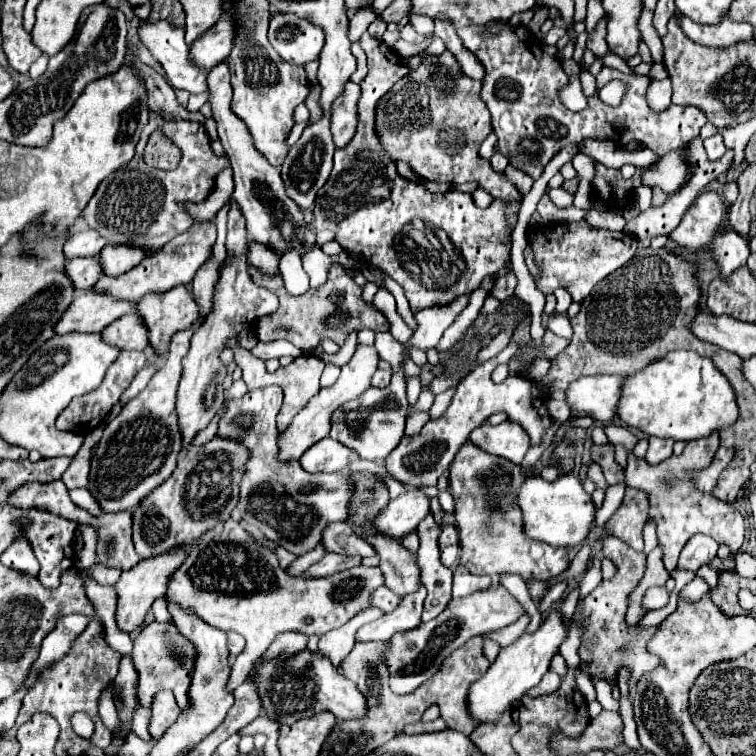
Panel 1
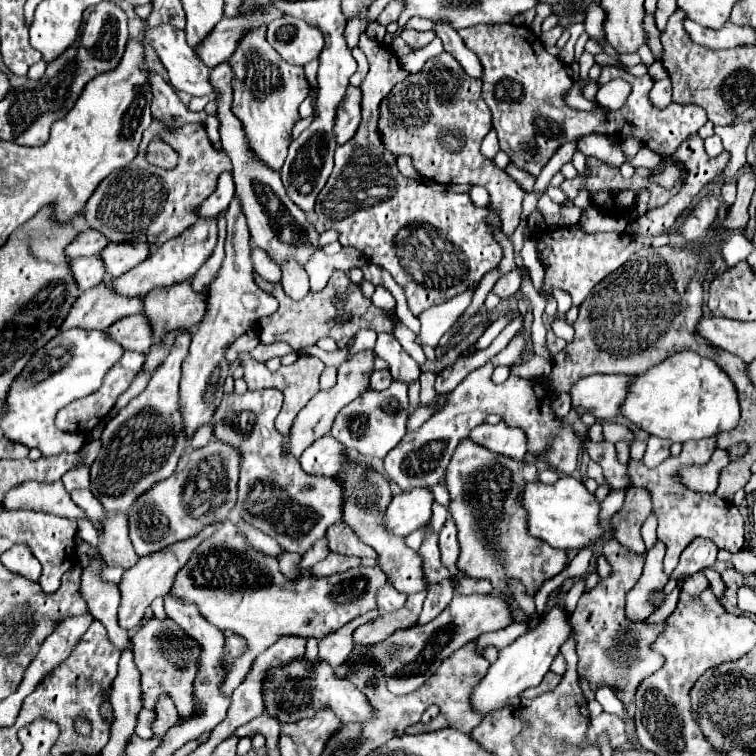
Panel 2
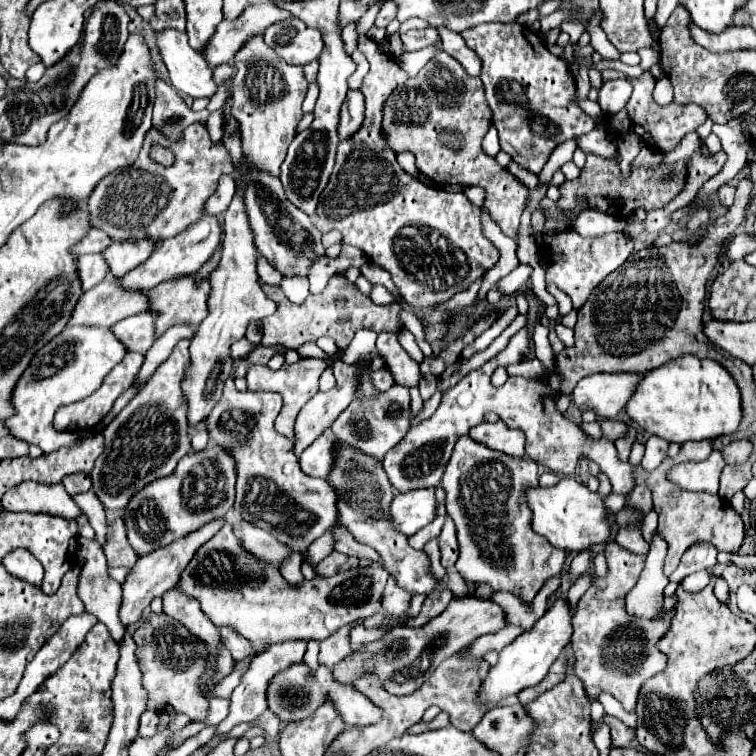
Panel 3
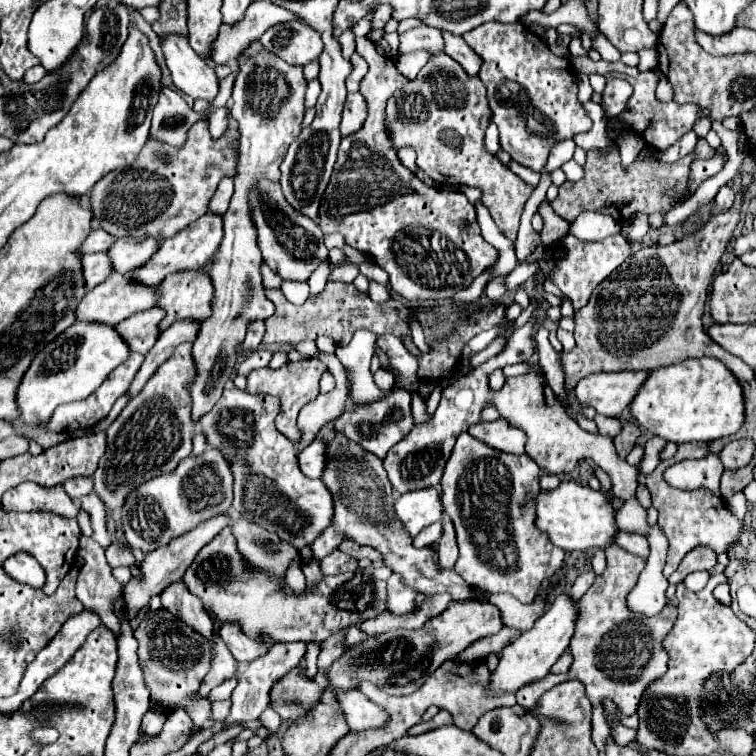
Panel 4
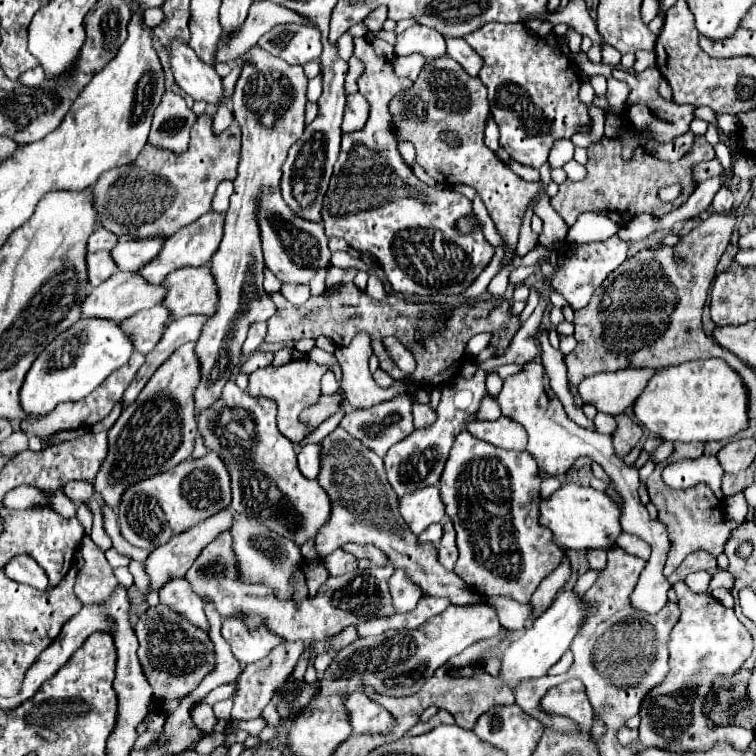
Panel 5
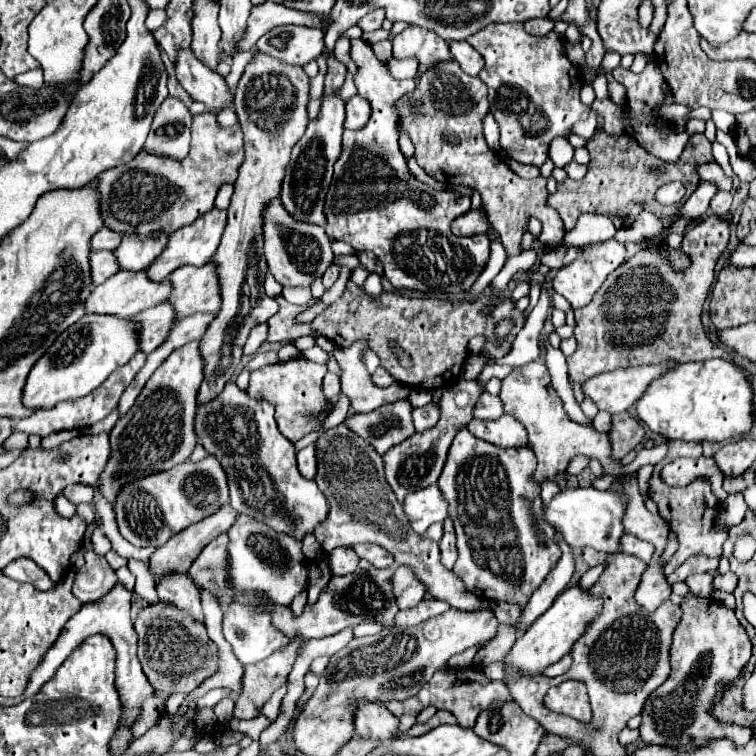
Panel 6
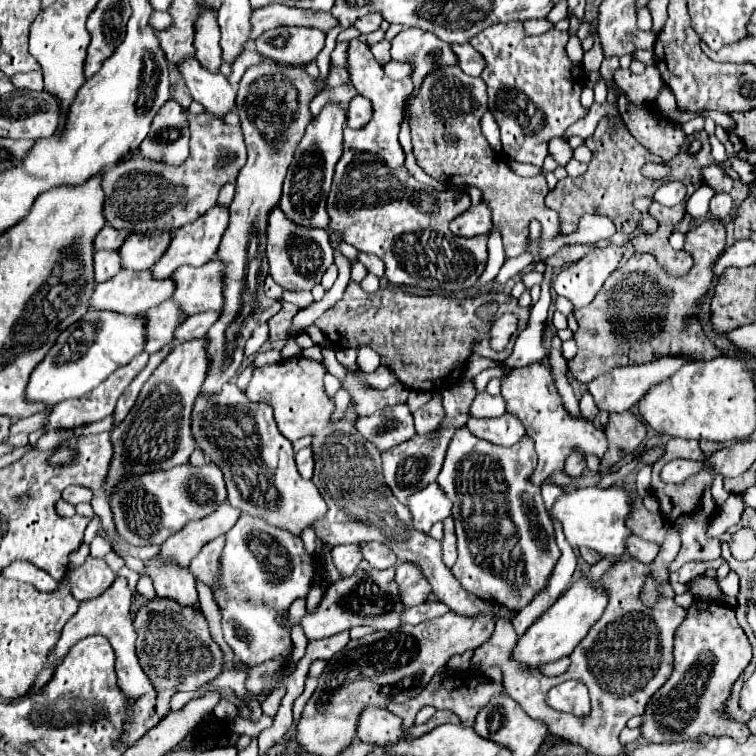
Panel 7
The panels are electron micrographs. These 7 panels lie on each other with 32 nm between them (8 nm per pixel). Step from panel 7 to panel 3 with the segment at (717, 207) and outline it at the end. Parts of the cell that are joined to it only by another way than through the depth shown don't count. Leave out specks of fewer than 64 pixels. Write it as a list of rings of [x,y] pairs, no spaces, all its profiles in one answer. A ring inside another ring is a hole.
[[[724,184],[720,190],[718,190],[718,202],[722,204],[722,206],[730,206],[732,202],[734,202],[734,186],[730,186],[730,184]]]

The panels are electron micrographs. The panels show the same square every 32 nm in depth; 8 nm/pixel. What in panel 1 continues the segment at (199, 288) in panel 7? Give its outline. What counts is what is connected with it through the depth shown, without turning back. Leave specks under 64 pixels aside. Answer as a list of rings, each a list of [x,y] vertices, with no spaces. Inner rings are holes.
[[[188,284],[174,286],[166,292],[146,294],[138,302],[138,314],[148,326],[150,346],[166,352],[172,334],[190,328],[200,318],[200,306]]]

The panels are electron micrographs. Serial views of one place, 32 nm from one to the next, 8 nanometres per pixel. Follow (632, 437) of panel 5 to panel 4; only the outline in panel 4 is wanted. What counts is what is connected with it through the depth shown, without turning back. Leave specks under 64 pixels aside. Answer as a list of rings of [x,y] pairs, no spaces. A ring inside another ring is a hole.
[[[618,418],[620,420],[620,424],[622,424],[622,430],[620,430],[620,434],[614,438],[614,446],[616,446],[616,452],[618,452],[618,456],[620,458],[626,458],[628,454],[630,454],[630,450],[634,448],[634,444],[638,442],[638,438],[640,438],[640,428],[634,424],[634,422],[630,422],[630,420],[624,420],[624,418]]]

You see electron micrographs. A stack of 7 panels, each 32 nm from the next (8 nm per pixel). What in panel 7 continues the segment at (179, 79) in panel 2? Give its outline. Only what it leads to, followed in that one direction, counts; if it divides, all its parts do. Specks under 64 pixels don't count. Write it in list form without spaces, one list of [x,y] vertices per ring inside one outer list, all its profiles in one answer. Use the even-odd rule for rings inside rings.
[[[186,58],[180,66],[180,76],[192,98],[204,106],[214,118],[224,118],[236,108],[236,90],[222,74],[210,74],[196,58]]]

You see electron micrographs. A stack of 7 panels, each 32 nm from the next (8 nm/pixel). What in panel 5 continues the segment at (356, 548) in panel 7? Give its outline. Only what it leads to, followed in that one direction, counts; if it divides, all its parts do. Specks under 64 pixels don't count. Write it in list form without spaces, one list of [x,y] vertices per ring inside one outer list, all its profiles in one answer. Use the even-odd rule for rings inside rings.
[[[338,548],[324,558],[324,566],[328,568],[330,576],[338,576],[356,570],[358,559],[352,554],[344,552],[342,548]]]

